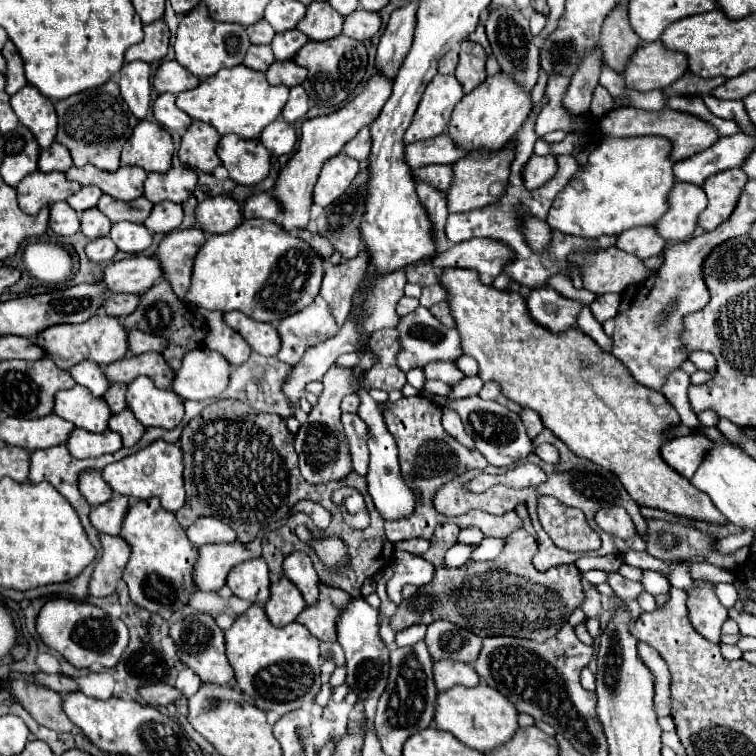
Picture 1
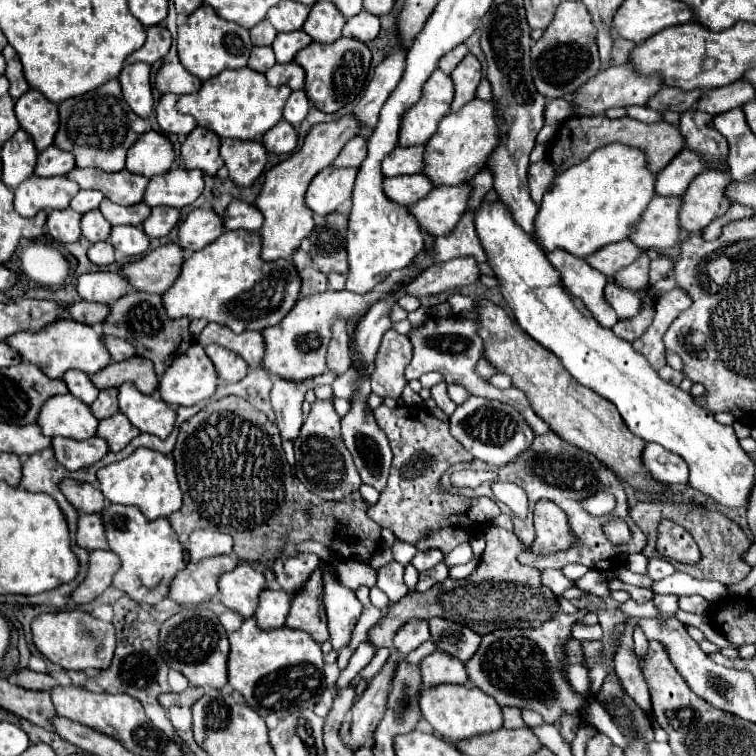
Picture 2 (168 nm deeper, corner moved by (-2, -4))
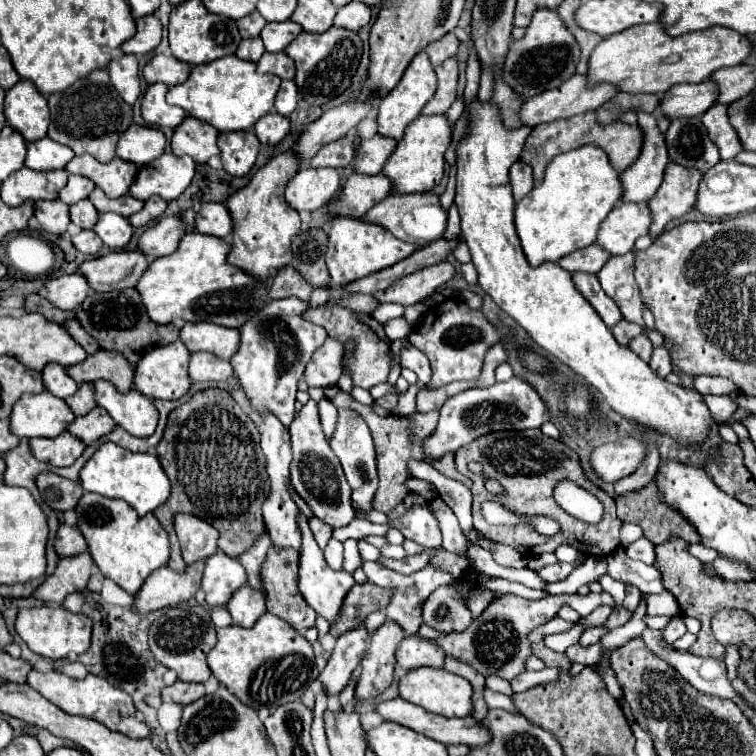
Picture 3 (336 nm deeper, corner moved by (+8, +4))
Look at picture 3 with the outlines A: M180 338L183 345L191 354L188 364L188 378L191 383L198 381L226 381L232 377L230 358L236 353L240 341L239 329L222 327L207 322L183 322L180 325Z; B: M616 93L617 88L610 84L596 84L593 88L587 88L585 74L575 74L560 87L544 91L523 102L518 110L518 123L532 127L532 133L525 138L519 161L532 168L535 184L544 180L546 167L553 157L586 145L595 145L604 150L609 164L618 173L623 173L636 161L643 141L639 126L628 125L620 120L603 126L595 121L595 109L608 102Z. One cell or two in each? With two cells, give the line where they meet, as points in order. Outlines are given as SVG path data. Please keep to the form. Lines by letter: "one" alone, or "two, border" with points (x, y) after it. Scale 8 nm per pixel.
A: two, border (191, 354), (206, 351), (229, 360)
B: two, border (593, 112), (583, 112), (566, 119), (538, 124), (532, 128)

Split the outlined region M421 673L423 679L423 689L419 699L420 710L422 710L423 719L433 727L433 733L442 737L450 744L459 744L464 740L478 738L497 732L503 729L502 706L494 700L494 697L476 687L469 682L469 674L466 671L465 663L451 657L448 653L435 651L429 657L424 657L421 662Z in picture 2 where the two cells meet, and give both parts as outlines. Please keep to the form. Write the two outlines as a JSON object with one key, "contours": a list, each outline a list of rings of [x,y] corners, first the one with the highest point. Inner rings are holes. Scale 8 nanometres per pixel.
{"contours":[[[[435,651],[421,662],[423,686],[425,688],[443,684],[469,684],[465,663],[448,653]]],[[[443,684],[423,687],[419,699],[423,719],[433,727],[433,733],[450,744],[459,744],[464,740],[478,738],[503,729],[502,706],[494,697],[474,684]]]]}

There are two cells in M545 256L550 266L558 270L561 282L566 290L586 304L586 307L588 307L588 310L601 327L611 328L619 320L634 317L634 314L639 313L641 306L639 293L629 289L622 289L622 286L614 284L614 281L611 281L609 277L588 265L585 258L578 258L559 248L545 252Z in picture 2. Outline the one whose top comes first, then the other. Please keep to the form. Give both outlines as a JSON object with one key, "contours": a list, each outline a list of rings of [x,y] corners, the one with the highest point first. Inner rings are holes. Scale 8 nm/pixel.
{"contours":[[[[559,248],[545,252],[545,256],[550,266],[558,270],[566,290],[586,304],[601,327],[611,328],[619,321],[616,312],[603,299],[609,277],[588,265],[585,258],[578,258]]],[[[610,279],[605,285],[603,299],[616,312],[619,320],[634,317],[634,314],[639,313],[641,306],[639,293],[629,289],[622,289],[622,286],[614,284],[614,281]]]]}

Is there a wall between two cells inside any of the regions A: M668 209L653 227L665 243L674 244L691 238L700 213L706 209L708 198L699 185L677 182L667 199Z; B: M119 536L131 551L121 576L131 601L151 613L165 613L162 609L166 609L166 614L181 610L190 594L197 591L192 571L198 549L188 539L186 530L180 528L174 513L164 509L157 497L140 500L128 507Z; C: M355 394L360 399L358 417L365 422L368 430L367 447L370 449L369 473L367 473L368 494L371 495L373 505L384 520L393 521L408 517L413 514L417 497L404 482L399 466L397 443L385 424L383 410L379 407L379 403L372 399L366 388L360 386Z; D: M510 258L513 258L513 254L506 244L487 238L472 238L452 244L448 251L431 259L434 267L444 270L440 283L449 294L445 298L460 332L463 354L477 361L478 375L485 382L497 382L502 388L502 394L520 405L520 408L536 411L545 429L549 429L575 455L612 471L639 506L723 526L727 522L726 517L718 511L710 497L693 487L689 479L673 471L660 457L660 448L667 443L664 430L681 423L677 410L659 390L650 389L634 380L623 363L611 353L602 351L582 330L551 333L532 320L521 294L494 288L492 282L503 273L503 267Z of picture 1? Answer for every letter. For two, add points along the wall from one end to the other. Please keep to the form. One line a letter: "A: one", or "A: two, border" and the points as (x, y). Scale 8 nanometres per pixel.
A: one
B: one
C: one
D: two, border (444, 270), (457, 267), (472, 269), (482, 283), (491, 285)

